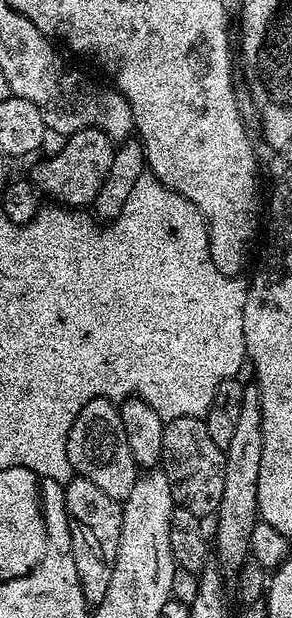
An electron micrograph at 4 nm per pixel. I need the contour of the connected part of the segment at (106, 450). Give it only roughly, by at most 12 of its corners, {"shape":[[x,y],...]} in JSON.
{"shape":[[91,399],[67,434],[78,478],[120,501],[135,458],[112,400]]}

